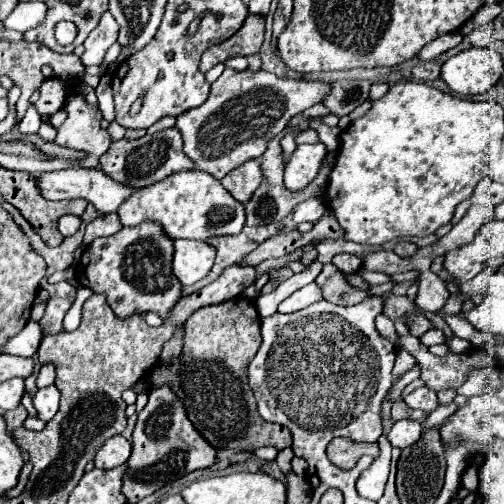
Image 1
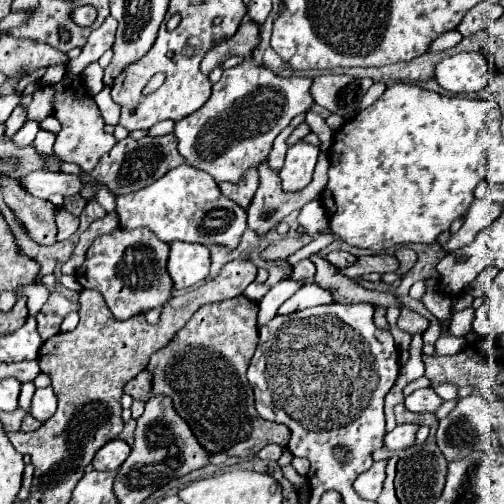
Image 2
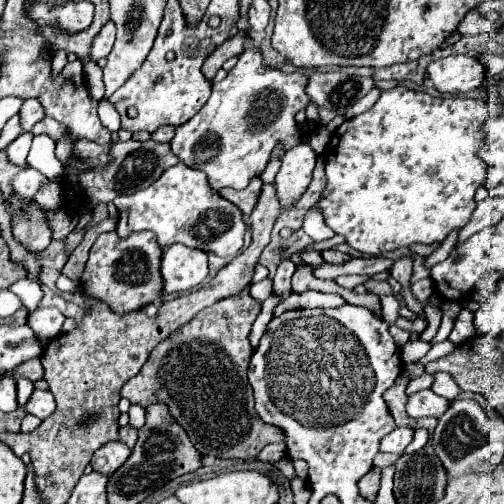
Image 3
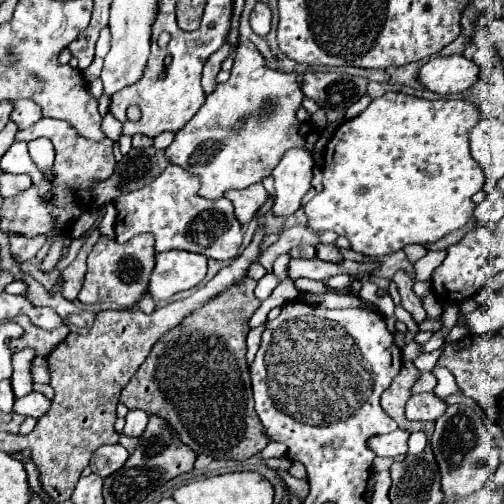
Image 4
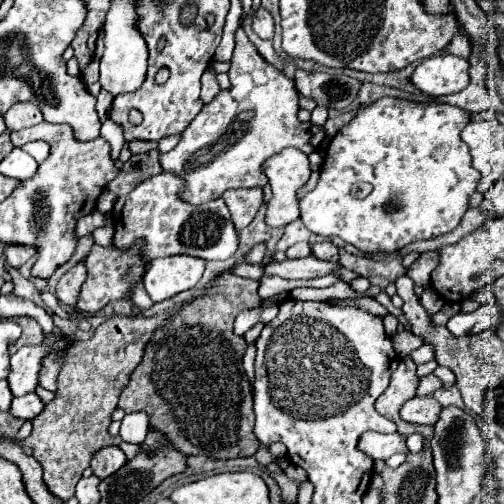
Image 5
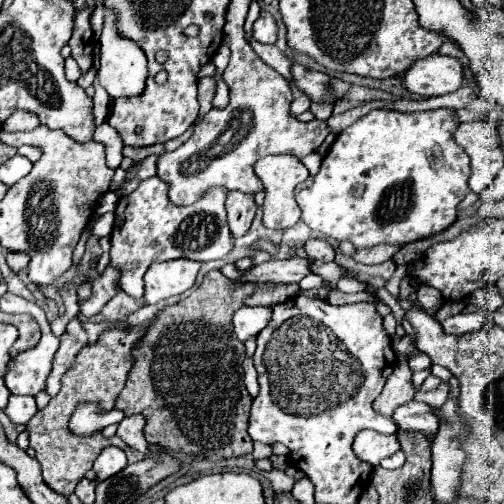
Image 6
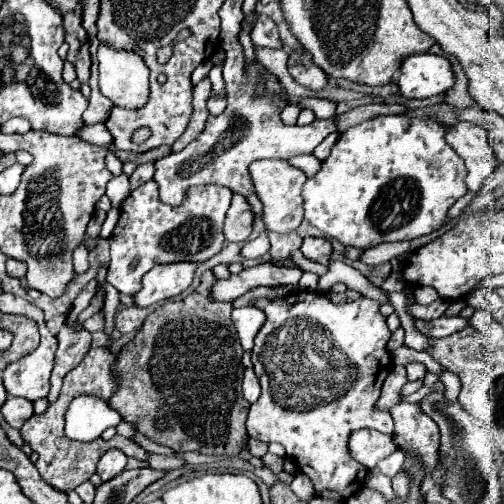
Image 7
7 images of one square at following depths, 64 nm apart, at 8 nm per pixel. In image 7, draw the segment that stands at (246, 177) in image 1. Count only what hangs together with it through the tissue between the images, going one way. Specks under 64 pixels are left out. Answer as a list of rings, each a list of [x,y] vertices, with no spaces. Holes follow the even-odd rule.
[[[234,194],[232,204],[226,212],[226,222],[224,222],[226,240],[228,242],[246,240],[252,230],[252,220],[254,220],[254,212],[252,212],[248,200],[240,194]]]

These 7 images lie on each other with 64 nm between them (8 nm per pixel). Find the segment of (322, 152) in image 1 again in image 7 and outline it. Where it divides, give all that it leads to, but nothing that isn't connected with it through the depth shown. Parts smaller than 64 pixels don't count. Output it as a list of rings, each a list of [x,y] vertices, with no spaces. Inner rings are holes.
[[[256,160],[250,168],[250,176],[258,198],[264,204],[266,230],[286,234],[286,228],[298,228],[302,222],[302,196],[300,188],[306,182],[306,174],[292,166],[288,160]]]

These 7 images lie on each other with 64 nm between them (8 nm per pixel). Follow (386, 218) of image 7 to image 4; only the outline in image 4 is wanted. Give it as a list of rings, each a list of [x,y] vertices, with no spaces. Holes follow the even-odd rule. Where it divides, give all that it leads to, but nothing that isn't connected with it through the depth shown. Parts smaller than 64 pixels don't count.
[[[386,92],[384,96],[376,98],[362,114],[358,114],[352,120],[344,120],[334,136],[330,138],[326,150],[324,150],[324,164],[322,164],[322,174],[324,174],[324,188],[320,194],[316,194],[306,206],[306,216],[308,216],[308,226],[312,230],[332,230],[338,236],[346,236],[352,244],[352,250],[370,256],[370,258],[380,258],[386,254],[392,254],[408,244],[434,244],[436,240],[444,238],[446,234],[466,226],[472,218],[472,212],[476,208],[476,204],[472,202],[472,196],[482,188],[484,184],[484,172],[480,168],[480,164],[476,164],[476,160],[472,160],[470,156],[470,144],[468,144],[468,132],[472,128],[472,124],[480,122],[480,108],[470,102],[470,100],[424,100],[424,98],[416,98],[410,94],[402,94],[402,92]]]

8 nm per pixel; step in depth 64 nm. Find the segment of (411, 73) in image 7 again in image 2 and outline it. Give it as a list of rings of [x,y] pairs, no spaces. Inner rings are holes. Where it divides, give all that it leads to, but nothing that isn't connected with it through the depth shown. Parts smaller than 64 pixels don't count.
[[[462,52],[442,60],[436,66],[436,80],[452,94],[480,92],[494,76],[496,72],[490,70],[484,52]]]

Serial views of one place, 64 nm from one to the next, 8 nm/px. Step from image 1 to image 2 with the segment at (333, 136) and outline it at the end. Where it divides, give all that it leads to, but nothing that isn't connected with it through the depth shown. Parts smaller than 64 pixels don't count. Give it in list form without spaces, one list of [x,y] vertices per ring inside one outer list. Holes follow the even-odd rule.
[[[308,111],[305,117],[305,122],[310,127],[310,130],[318,135],[320,142],[322,142],[322,152],[328,152],[328,148],[332,146],[332,136],[334,130],[328,128],[325,120],[318,114]]]

